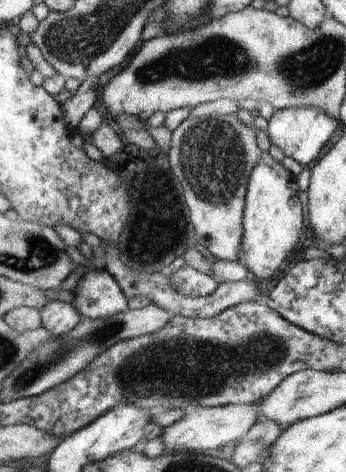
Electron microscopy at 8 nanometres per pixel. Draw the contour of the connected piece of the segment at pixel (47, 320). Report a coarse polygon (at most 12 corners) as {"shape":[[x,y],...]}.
{"shape":[[49,299],[39,308],[41,327],[70,332],[83,316],[72,303]]}

